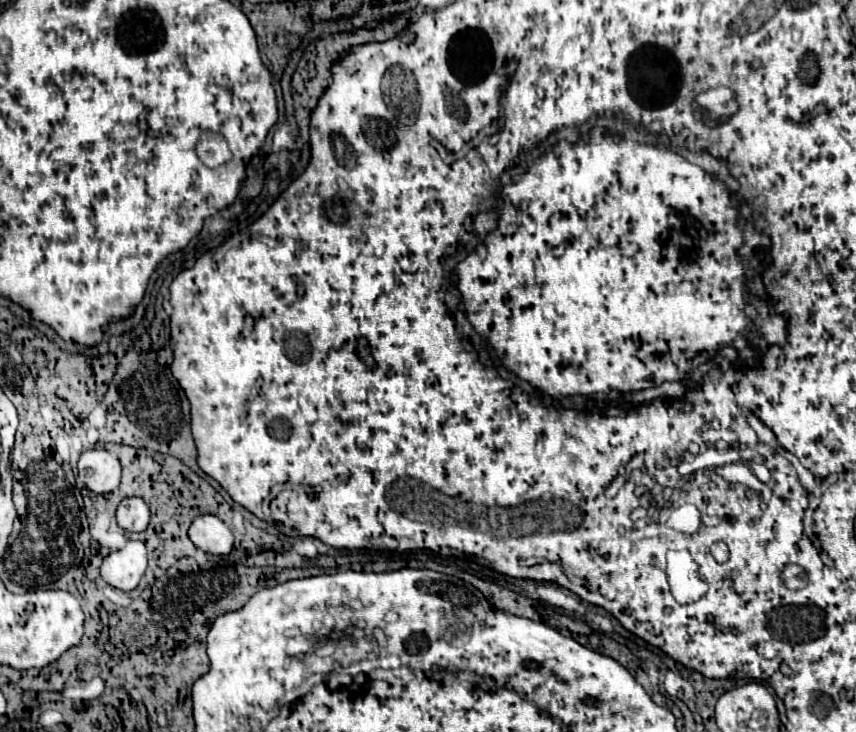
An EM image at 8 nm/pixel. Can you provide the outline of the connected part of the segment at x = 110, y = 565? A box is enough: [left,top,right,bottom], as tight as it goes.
[100,540,148,592]

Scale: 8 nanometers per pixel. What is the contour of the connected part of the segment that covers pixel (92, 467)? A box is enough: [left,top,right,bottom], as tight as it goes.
[78,448,120,494]

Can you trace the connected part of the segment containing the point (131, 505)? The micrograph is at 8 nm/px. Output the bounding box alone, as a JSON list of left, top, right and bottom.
[116,496,150,532]

